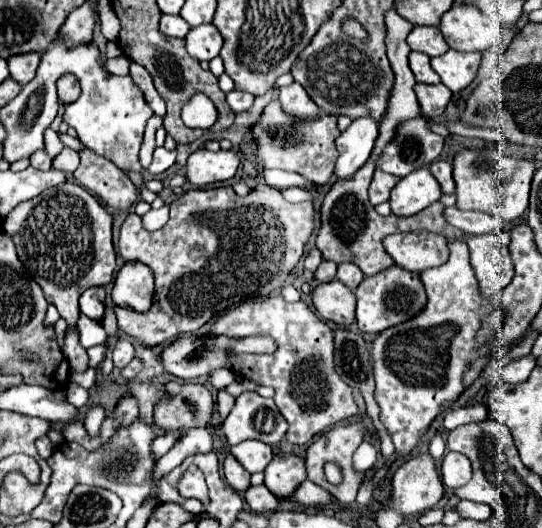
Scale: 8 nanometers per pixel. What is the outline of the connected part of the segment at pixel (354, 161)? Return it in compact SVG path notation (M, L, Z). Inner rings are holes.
M357 118L345 132L341 132L335 140L339 150L339 160L335 164L337 180L349 180L369 160L377 134L379 124L371 118Z

